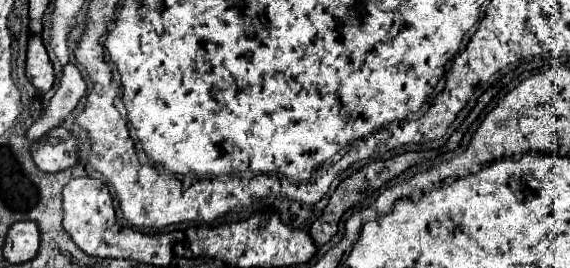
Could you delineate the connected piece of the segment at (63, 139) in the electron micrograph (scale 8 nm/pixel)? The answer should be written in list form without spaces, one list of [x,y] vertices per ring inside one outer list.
[[[54,127],[52,131],[48,131],[48,135],[44,139],[48,139],[48,137],[54,137],[56,145],[38,147],[40,141],[36,141],[30,147],[30,153],[32,153],[36,167],[46,173],[56,173],[56,171],[62,171],[62,169],[76,165],[76,161],[78,161],[76,139],[64,127]]]

